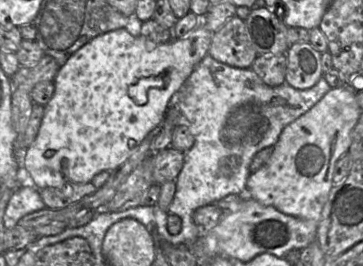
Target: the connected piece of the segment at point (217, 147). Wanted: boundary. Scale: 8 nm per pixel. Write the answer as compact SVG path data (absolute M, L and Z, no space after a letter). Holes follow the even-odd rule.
M207 54L170 99L170 107L176 108L180 114L179 125L186 124L194 136L194 144L185 152L182 170L176 178L176 192L171 204L167 210L160 209L158 205L137 206L112 212L112 216L117 215L117 220L124 217L133 218L142 223L150 233L156 229L159 235L173 246L191 246L202 230L193 220L195 210L213 204L228 195L247 195L246 183L251 174L249 168L256 153L266 147L273 147L282 130L309 111L330 89L330 85L323 76L310 89L298 90L286 82L277 87L270 87L251 68L234 68ZM168 215L176 215L181 219L182 225L178 234L169 233Z

